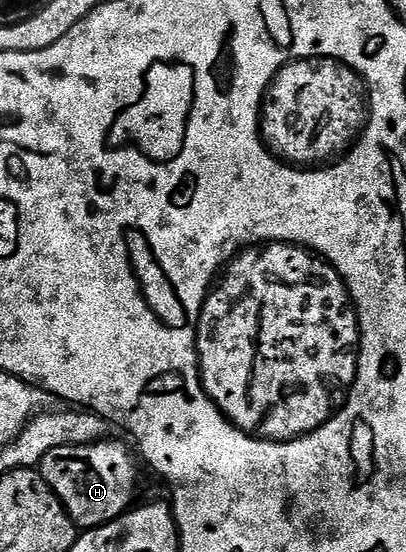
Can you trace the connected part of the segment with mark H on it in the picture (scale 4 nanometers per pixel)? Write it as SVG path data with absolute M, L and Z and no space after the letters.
M99 441L87 443L84 447L61 447L52 449L40 464L42 475L48 481L48 485L56 493L56 497L62 502L62 507L70 515L70 520L82 529L93 529L110 523L113 519L119 519L131 510L135 502L134 490L138 487L138 467L130 456L130 451L122 443L110 443L111 441Z

